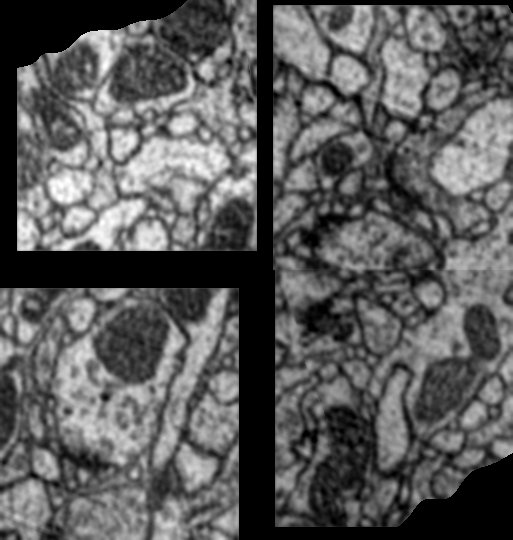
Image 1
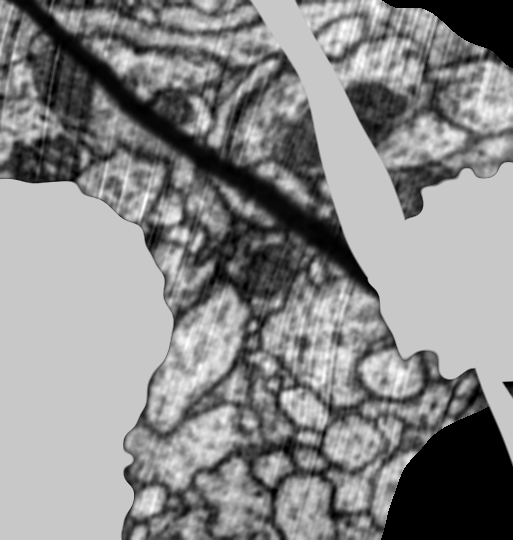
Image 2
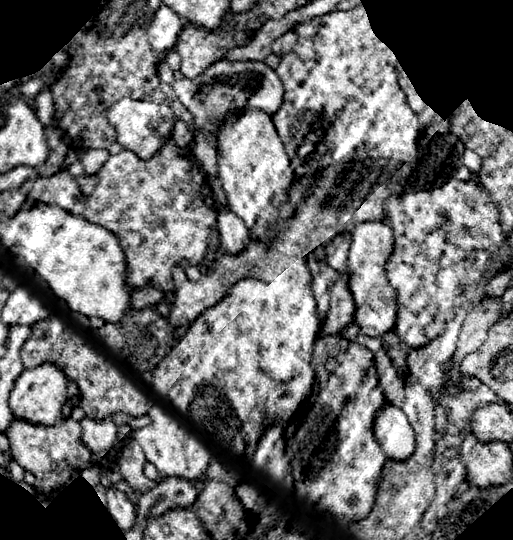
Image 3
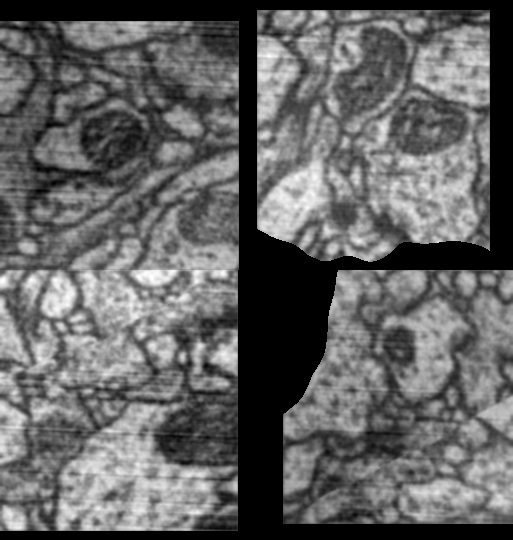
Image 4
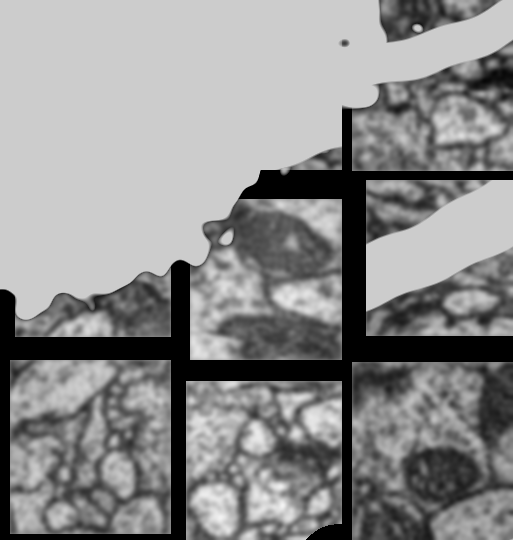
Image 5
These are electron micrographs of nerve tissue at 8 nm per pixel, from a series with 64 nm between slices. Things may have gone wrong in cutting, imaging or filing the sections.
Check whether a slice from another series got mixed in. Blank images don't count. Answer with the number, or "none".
1

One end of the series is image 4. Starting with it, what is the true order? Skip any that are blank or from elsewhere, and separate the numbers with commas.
4, 5, 2, 3

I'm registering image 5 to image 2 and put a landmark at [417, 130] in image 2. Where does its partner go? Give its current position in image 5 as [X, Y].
[316, 284]

